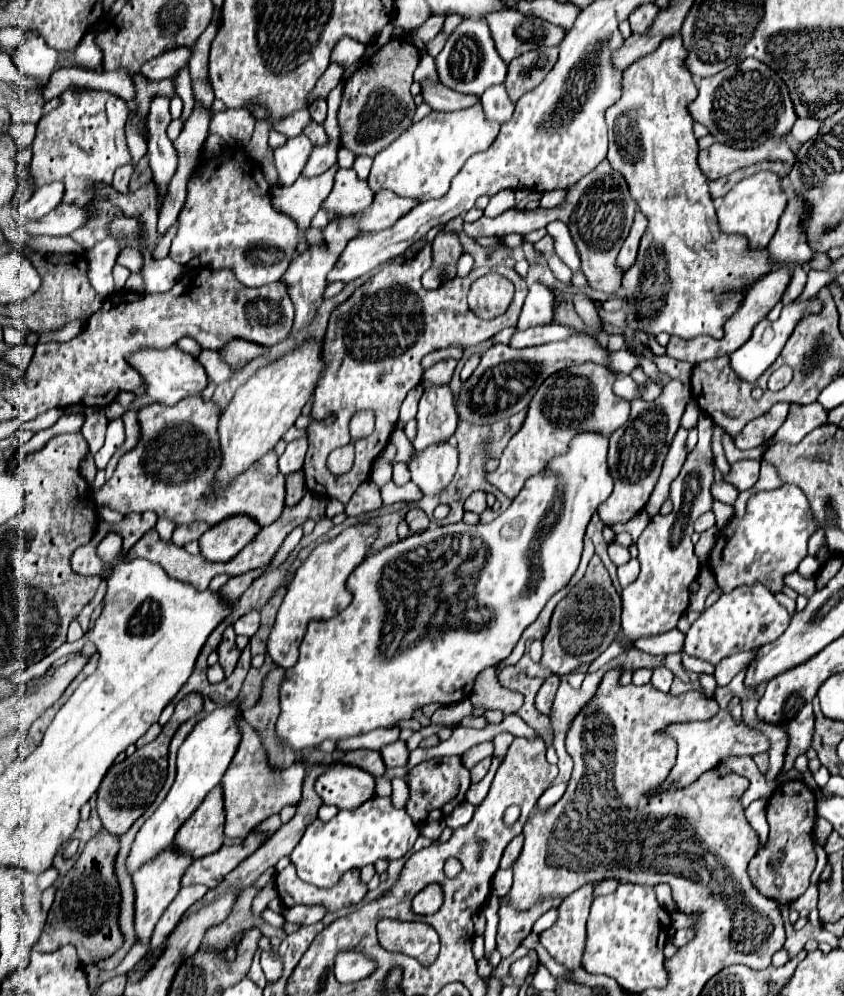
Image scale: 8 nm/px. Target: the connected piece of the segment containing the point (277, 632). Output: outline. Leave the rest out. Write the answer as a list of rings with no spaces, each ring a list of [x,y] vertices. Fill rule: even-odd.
[[[356,523],[344,529],[338,537],[316,545],[310,551],[310,555],[304,559],[304,563],[296,569],[294,579],[286,589],[286,597],[278,609],[266,647],[268,655],[278,667],[290,669],[294,667],[294,663],[298,663],[298,647],[304,639],[310,621],[332,619],[352,603],[352,595],[350,589],[346,587],[346,579],[366,559],[370,545],[376,541],[376,531],[378,531],[376,525]]]

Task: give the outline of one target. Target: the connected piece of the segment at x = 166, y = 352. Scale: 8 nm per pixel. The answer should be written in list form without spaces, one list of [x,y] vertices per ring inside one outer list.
[[[172,345],[172,347],[168,347],[168,349],[154,349],[154,347],[146,347],[146,349],[142,349],[142,351],[136,351],[134,355],[130,355],[128,363],[130,363],[132,367],[136,367],[140,375],[144,375],[144,383],[146,383],[146,387],[144,387],[144,393],[136,395],[136,397],[134,397],[134,403],[132,403],[132,405],[130,405],[130,407],[128,407],[127,409],[117,404],[116,401],[108,406],[105,409],[105,414],[109,422],[123,416],[124,413],[128,411],[128,409],[140,409],[140,407],[146,407],[146,405],[150,405],[150,403],[166,403],[166,405],[174,405],[174,403],[178,403],[180,399],[184,399],[184,397],[188,397],[188,395],[198,395],[198,393],[202,393],[202,389],[204,389],[204,387],[208,385],[208,375],[206,375],[206,371],[204,371],[204,367],[202,367],[202,365],[200,365],[200,363],[198,363],[198,361],[196,361],[194,357],[190,357],[190,355],[186,355],[184,351],[180,351],[180,349],[176,347],[176,345]]]

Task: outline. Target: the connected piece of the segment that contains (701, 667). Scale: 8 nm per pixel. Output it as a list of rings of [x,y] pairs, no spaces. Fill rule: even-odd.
[[[682,650],[680,653],[682,656],[683,665],[687,670],[693,671],[697,674],[714,673],[714,665],[712,665],[711,663],[698,659],[696,657],[690,657],[689,655],[686,655],[686,652],[684,650]]]

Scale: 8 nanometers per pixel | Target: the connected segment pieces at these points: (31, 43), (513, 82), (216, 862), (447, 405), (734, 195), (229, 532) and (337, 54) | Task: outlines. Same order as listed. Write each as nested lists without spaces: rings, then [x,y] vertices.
[[[40,37],[24,39],[14,49],[8,49],[8,53],[16,69],[26,75],[50,77],[58,65],[58,51],[52,51]]]
[[[540,47],[516,57],[508,65],[506,75],[506,91],[512,101],[518,101],[524,93],[532,91],[542,83],[542,79],[552,71],[558,61],[558,47]]]
[[[252,833],[244,839],[242,845],[220,847],[216,853],[194,859],[192,865],[188,867],[188,871],[184,873],[180,885],[188,887],[194,883],[202,883],[208,889],[218,887],[218,883],[222,883],[222,877],[226,877],[230,871],[234,871],[234,867],[238,867],[238,863],[242,863],[242,859],[250,857],[262,843],[264,843],[262,837]]]
[[[448,385],[428,387],[418,405],[418,433],[412,441],[414,451],[422,451],[430,443],[448,441],[458,425],[458,415]]]
[[[762,171],[762,173],[756,173],[752,177],[746,177],[740,183],[736,183],[724,195],[724,201],[718,207],[720,229],[724,233],[744,235],[748,239],[748,247],[750,249],[764,249],[770,243],[770,239],[774,237],[774,231],[778,227],[778,219],[784,213],[786,201],[788,199],[786,199],[786,195],[780,189],[778,175],[774,175],[770,171]]]
[[[246,515],[230,517],[200,537],[200,553],[212,563],[226,563],[254,539],[260,525]]]
[[[342,37],[332,52],[331,60],[341,64],[344,68],[361,61],[366,51],[366,45],[350,39],[350,37]]]

